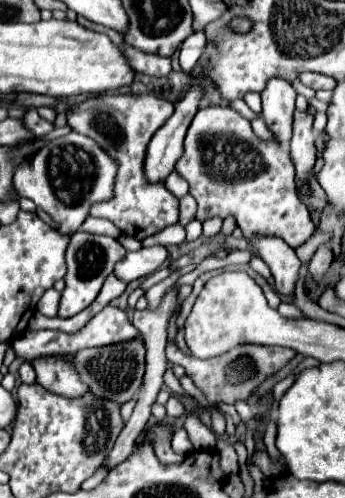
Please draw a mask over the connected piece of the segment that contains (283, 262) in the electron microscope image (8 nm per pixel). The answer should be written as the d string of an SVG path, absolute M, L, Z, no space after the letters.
M254 235L248 239L248 243L270 267L276 291L282 295L292 295L300 269L300 259L296 257L296 251L280 237L272 235Z

